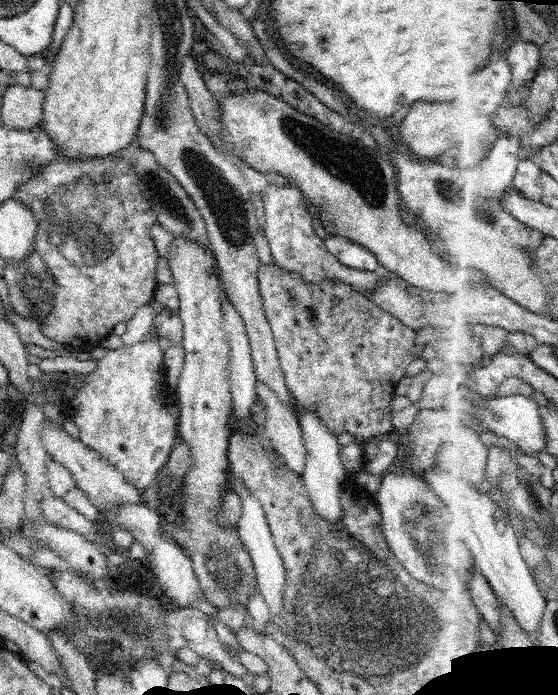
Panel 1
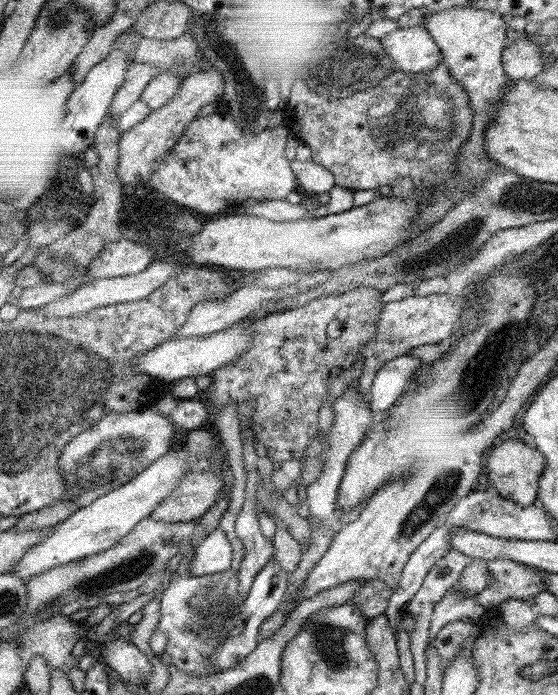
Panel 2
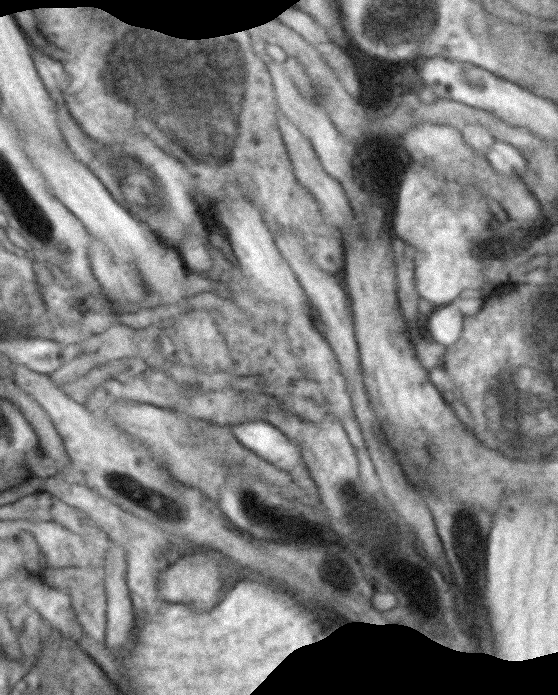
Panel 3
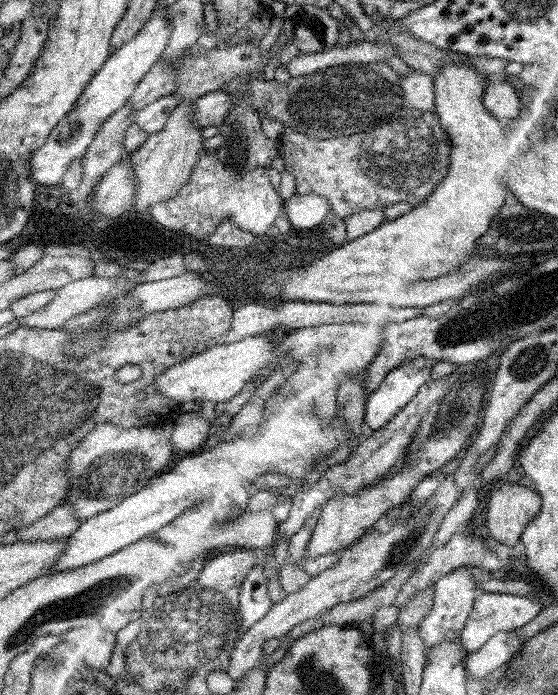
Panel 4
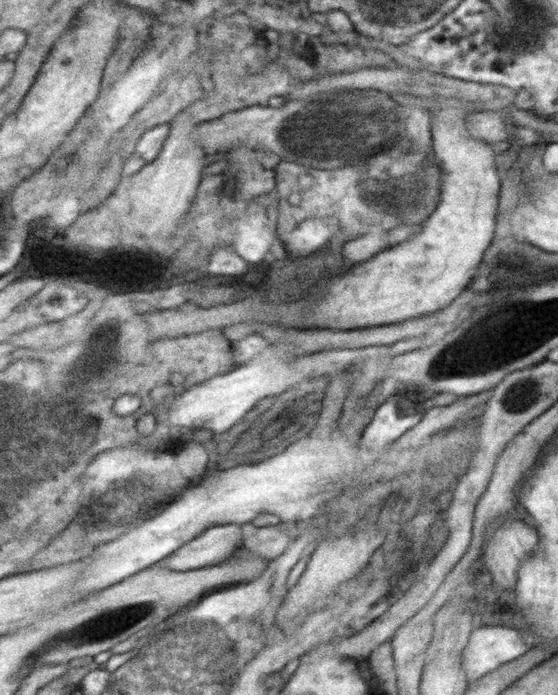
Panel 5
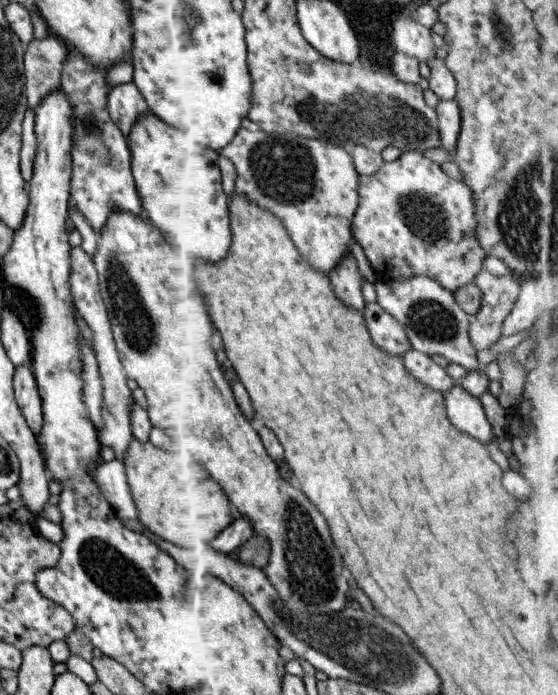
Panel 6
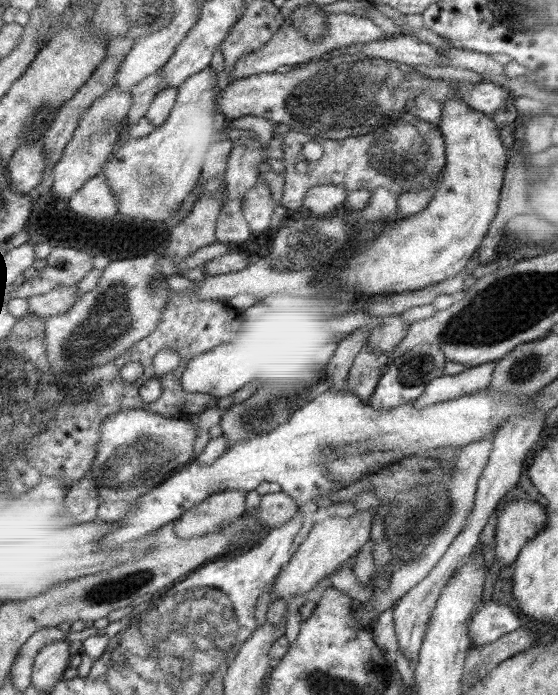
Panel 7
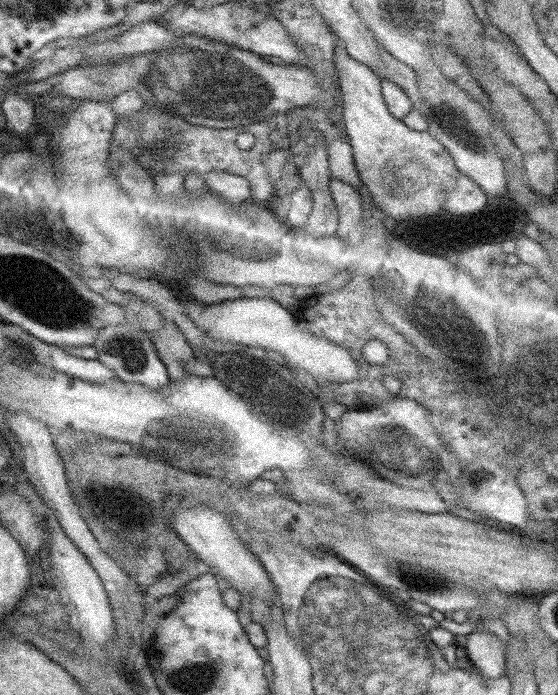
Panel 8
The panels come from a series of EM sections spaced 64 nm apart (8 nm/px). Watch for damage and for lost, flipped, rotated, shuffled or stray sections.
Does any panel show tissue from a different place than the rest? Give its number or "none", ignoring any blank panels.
6

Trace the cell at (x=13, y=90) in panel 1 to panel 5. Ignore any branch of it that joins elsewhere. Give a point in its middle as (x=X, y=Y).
(x=488, y=126)

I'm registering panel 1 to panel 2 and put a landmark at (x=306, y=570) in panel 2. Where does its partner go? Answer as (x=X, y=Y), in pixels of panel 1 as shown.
(x=534, y=322)

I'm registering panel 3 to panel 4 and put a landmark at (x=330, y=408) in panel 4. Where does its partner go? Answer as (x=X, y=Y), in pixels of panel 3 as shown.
(x=249, y=389)

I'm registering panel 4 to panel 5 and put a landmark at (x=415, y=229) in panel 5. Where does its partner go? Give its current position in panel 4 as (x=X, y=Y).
(x=419, y=203)

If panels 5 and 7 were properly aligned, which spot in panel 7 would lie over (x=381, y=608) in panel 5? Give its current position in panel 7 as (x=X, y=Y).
(x=382, y=577)

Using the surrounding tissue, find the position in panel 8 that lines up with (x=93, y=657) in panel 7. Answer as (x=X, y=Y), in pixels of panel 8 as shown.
(x=443, y=649)

